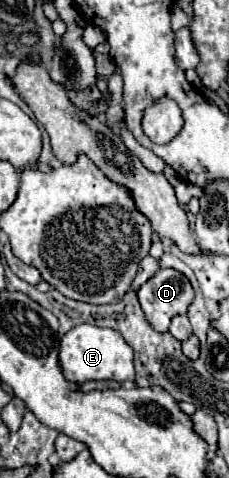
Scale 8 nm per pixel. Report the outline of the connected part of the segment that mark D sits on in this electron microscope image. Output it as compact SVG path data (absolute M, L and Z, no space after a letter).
M159 269L139 291L139 303L149 325L165 333L175 315L185 315L193 301L193 287L175 269Z

